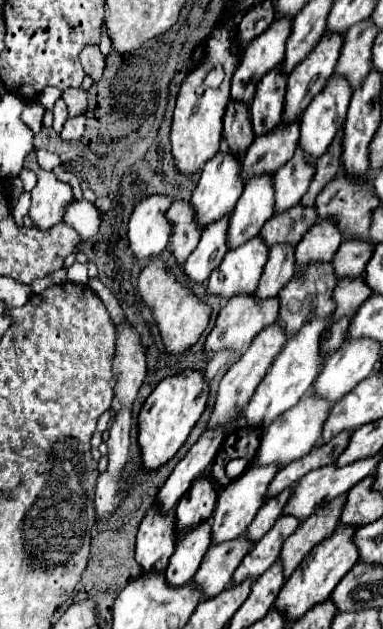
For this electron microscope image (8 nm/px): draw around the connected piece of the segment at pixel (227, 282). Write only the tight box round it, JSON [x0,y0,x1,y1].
[209,237,269,299]

